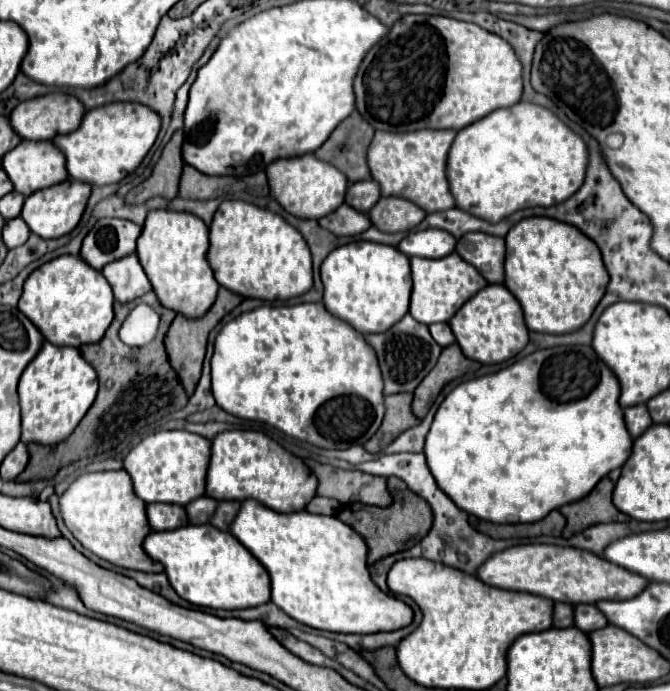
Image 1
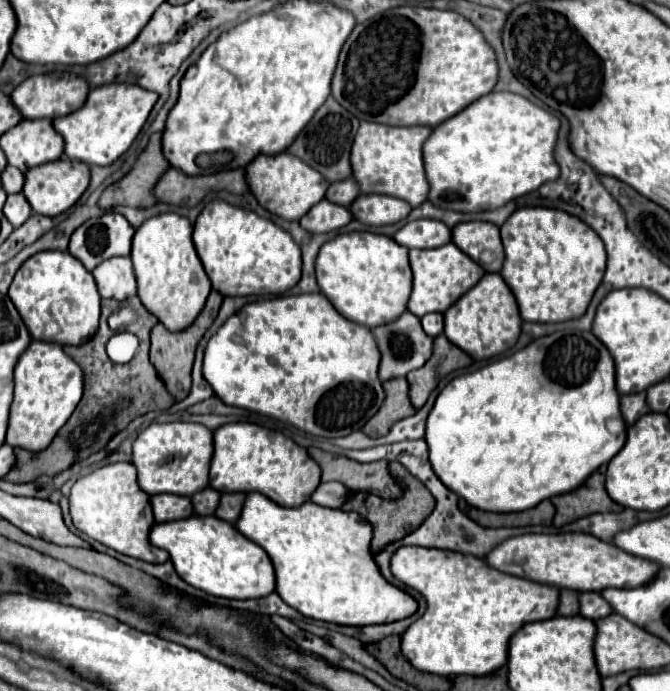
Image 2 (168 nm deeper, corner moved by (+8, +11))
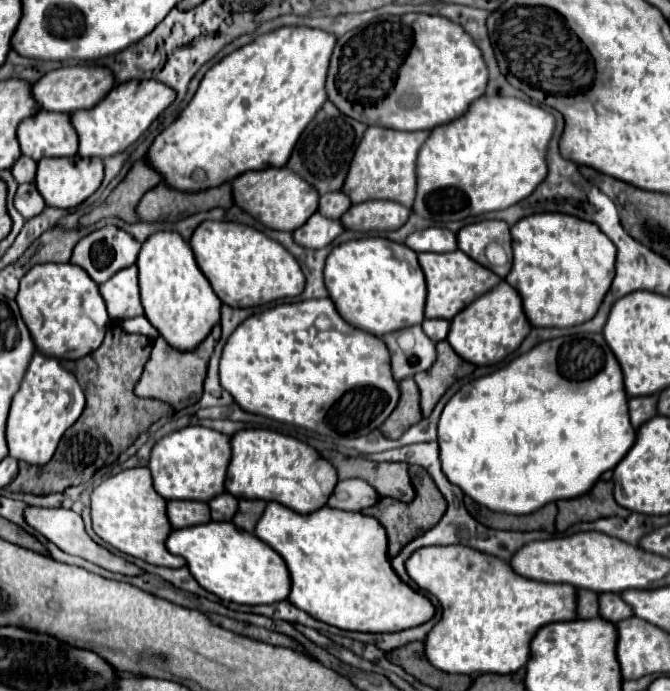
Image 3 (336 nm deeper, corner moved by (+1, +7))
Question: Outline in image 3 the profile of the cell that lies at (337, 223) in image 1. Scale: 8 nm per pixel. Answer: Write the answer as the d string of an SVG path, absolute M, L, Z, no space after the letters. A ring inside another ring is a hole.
M314 213L306 221L306 225L292 231L292 237L298 245L302 245L306 249L322 249L322 247L330 245L342 231L344 231L344 227L338 221L322 217L320 213Z

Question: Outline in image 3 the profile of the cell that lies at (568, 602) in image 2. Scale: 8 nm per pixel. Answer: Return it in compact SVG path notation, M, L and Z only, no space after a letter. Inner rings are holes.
M578 589L578 617L580 619L600 617L598 593L590 593L586 589Z

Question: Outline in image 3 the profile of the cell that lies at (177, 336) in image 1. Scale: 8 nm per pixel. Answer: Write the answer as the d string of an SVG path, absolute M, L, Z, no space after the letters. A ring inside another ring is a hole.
M216 325L212 329L212 333L200 343L198 349L194 349L190 353L180 353L180 351L172 349L162 337L158 337L154 341L150 361L146 363L142 377L138 379L138 383L134 387L134 393L138 397L144 397L144 399L164 401L164 403L172 405L176 411L196 403L202 397L202 385L206 379L208 361L210 361L210 355L214 351L214 343L218 343L218 339L220 339L220 325Z

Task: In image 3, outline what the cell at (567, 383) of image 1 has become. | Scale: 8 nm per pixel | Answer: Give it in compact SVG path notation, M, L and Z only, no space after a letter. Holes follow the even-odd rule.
M584 333L578 337L558 337L558 339L538 343L532 351L516 357L514 361L510 361L510 365L500 367L492 375L484 375L480 379L466 383L446 403L440 423L438 423L440 461L442 461L442 469L444 469L446 477L450 477L450 483L458 485L476 503L480 503L492 511L512 513L512 515L528 515L528 513L534 513L536 509L544 507L546 503L560 501L560 499L574 499L574 497L588 493L604 471L614 469L618 465L618 461L622 461L622 457L630 451L634 441L636 441L636 431L628 419L628 395L624 391L622 371L620 371L620 365L616 361L612 349L606 345L606 341L600 333Z

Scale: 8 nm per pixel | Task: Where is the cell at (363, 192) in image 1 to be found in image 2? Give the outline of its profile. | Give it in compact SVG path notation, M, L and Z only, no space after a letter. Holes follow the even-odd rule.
M347 179L347 181L335 181L335 183L331 183L329 189L327 189L325 199L329 199L331 203L347 207L347 205L351 205L351 201L355 201L357 195L359 195L357 181Z

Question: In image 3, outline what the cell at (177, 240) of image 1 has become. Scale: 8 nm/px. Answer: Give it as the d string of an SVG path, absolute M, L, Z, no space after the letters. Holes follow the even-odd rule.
M174 231L154 233L144 241L136 265L140 271L140 299L146 319L174 349L194 349L220 321L222 303L198 269L190 245Z

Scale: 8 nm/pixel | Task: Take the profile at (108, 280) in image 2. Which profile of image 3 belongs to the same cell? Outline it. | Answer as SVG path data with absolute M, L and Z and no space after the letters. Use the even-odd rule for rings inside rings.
M136 265L118 271L106 285L100 285L100 295L108 307L110 319L144 315L138 293L138 269Z

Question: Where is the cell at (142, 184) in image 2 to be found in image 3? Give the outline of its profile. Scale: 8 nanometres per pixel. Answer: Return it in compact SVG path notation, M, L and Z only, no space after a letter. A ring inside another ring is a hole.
M144 159L136 161L132 165L132 169L128 171L126 179L108 195L108 199L92 209L88 215L80 217L78 227L86 227L86 225L94 225L96 221L104 219L104 217L118 217L126 223L136 223L138 215L136 215L136 205L142 199L142 195L156 187L162 181L162 177L148 167L148 163Z

